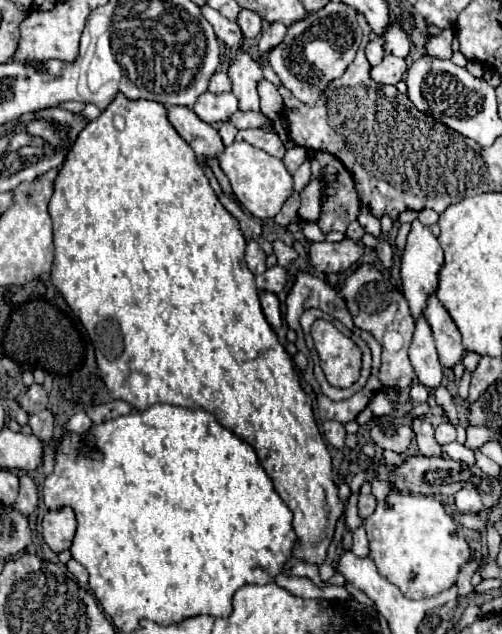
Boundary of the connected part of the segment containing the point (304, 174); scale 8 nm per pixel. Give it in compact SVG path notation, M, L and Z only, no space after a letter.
M305 160L301 166L299 166L299 170L295 172L295 192L301 192L307 184L309 184L309 180L311 180L311 170L309 170L309 160Z

